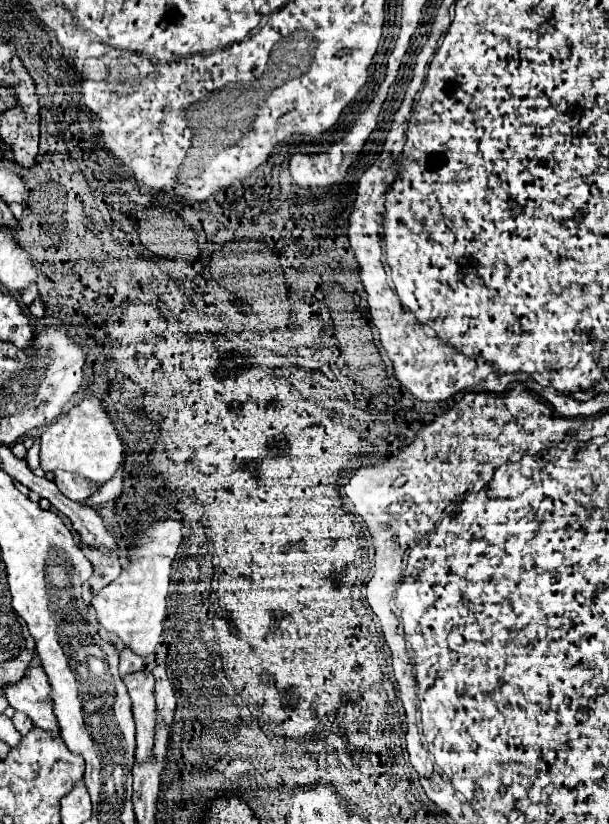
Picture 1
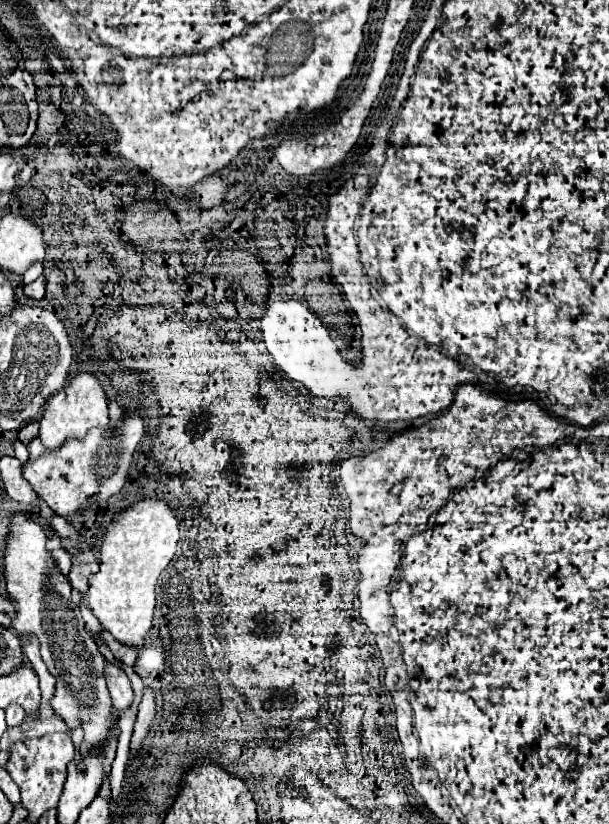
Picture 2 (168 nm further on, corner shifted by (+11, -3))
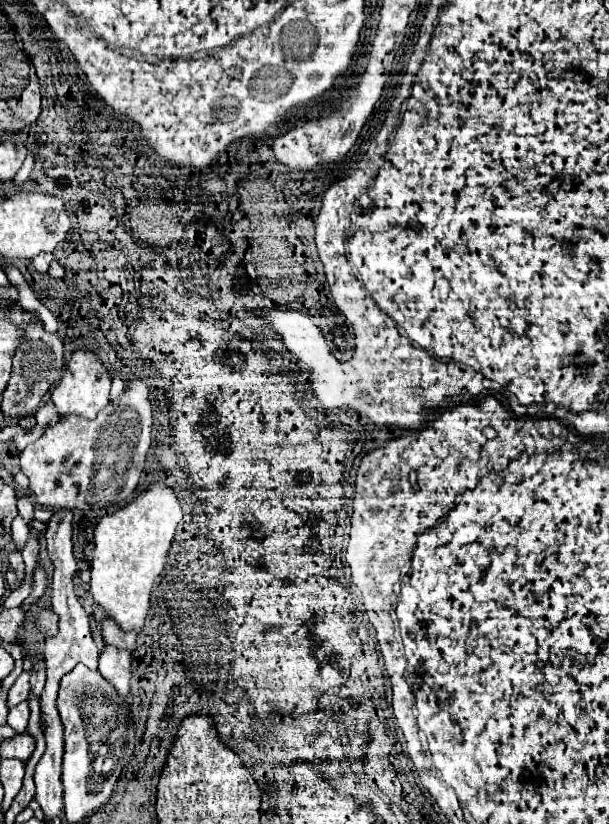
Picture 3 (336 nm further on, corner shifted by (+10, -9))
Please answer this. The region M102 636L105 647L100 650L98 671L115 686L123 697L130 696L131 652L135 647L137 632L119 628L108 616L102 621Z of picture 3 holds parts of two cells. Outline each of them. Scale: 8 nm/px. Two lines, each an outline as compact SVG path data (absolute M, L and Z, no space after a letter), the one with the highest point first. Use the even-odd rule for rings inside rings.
M106 616L102 622L102 636L106 645L114 645L114 647L118 647L119 649L127 649L130 652L133 651L137 638L136 631L120 629L119 624L116 624L116 622L108 616Z
M104 645L98 657L98 671L115 686L117 693L123 697L130 696L131 652L114 645Z

